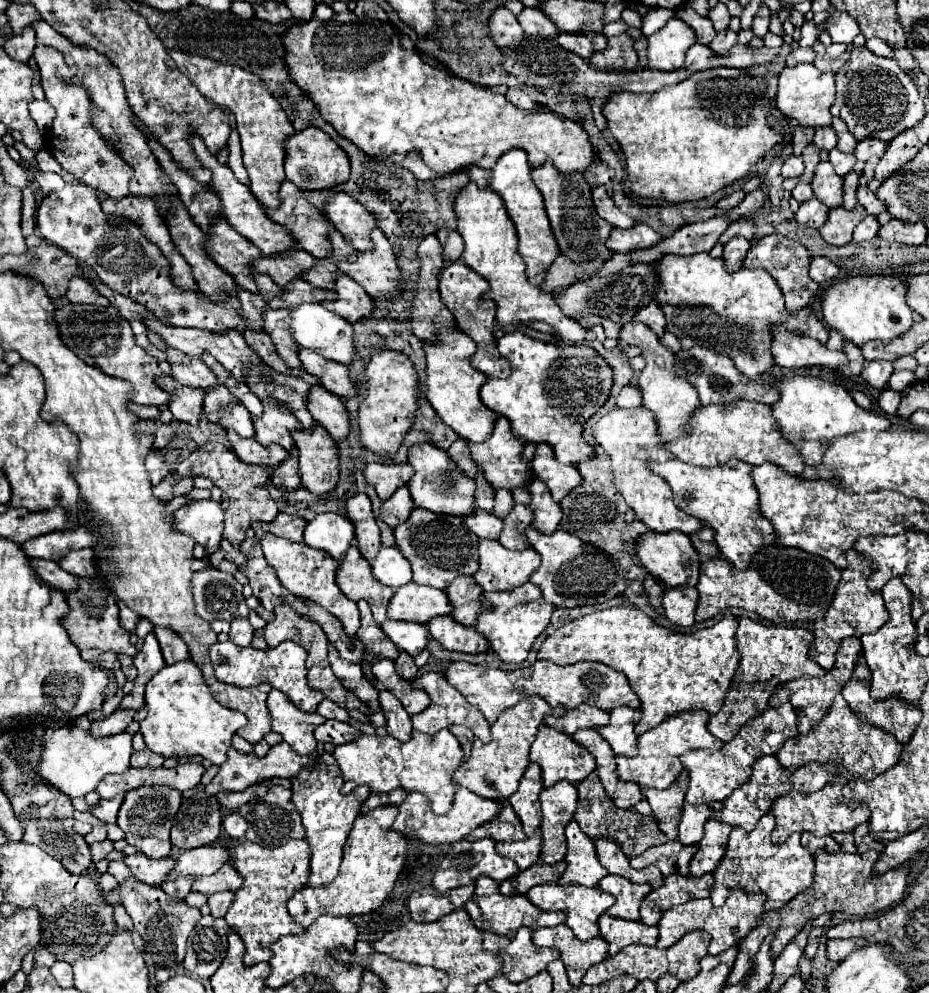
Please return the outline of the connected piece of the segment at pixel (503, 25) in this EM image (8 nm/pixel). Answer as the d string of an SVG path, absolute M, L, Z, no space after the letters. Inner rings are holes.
M498 7L494 15L490 15L488 31L490 31L490 39L494 39L494 45L498 47L510 47L526 39L526 33L522 31L520 23L506 7Z

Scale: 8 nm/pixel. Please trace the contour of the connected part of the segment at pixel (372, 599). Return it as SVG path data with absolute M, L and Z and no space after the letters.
M350 547L346 559L336 573L336 585L352 601L368 601L374 619L382 623L386 619L386 607L394 595L394 589L378 583L370 571L370 563L360 555L358 547Z

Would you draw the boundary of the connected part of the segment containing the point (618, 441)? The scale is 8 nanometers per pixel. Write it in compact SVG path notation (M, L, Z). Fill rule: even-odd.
M646 407L614 409L596 423L592 435L596 437L600 447L612 459L616 489L624 495L626 503L634 509L636 517L644 525L648 525L656 533L668 533L672 529L678 529L682 533L692 535L694 531L702 529L702 521L698 521L692 515L686 515L682 509L678 509L674 505L670 485L662 477L658 477L650 471L652 461L662 463L662 461L668 461L674 457L670 451L664 449L662 439L658 439L656 419L654 419L654 413L650 409L646 409Z

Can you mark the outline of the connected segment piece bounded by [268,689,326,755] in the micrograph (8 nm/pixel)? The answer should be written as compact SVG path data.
M278 689L270 691L268 709L272 713L272 731L280 733L298 755L308 755L316 749L314 729L326 721L322 715L300 711Z

